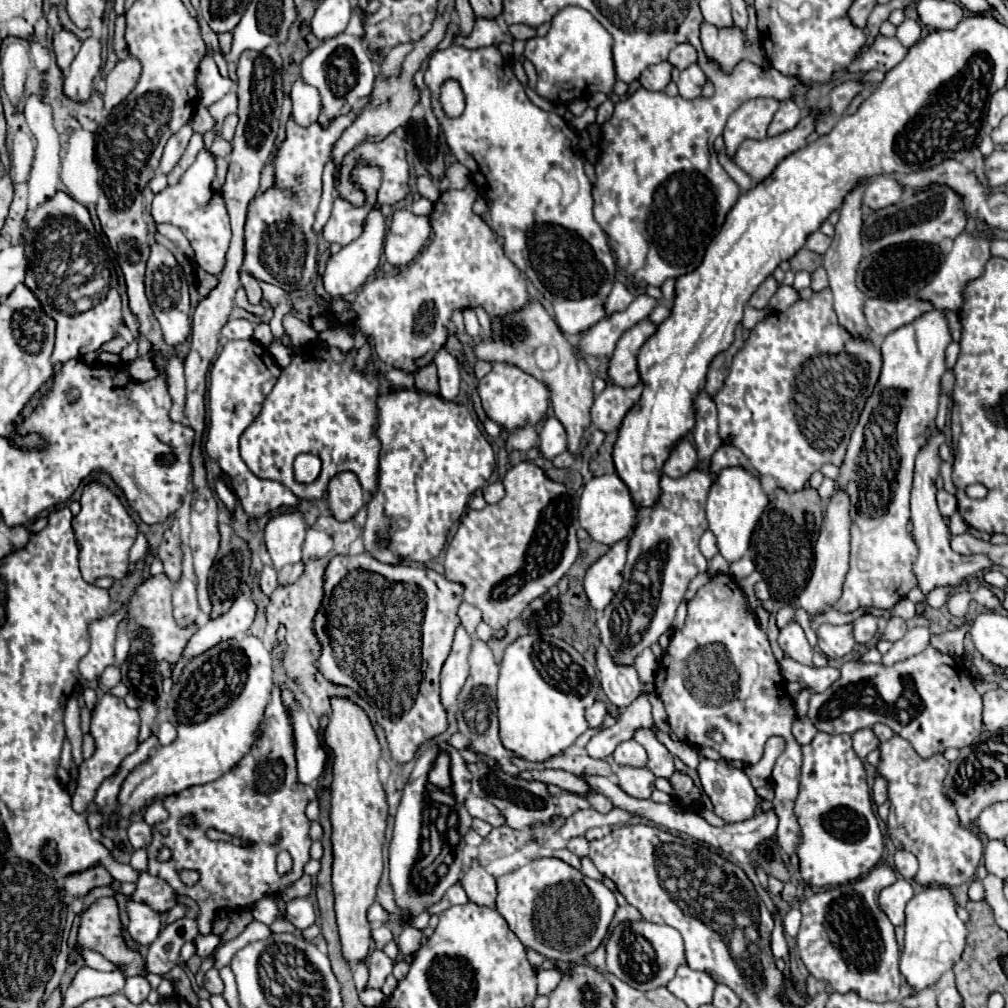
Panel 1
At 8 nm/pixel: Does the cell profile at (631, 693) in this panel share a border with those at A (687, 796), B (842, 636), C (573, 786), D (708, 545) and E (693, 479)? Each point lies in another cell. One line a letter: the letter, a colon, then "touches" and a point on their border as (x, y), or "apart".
A: apart
B: apart
C: apart
D: apart
E: touches (612, 654)

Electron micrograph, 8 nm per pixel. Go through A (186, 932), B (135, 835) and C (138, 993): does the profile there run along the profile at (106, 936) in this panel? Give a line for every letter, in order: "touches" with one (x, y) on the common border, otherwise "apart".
A: touches (144, 965)
B: apart
C: touches (135, 975)

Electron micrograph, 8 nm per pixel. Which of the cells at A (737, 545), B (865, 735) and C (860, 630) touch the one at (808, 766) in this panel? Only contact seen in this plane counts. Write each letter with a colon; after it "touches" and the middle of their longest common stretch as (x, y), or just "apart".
A: apart
B: touches (853, 749)
C: apart

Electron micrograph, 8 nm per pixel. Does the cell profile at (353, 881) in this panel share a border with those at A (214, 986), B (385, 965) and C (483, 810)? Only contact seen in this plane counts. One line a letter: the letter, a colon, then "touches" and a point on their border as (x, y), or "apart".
A: apart
B: touches (368, 954)
C: apart

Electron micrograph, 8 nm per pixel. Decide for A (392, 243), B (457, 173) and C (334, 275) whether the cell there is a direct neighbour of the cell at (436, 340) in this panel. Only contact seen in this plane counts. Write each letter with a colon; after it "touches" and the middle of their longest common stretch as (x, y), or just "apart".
A: touches (423, 247)
B: touches (456, 188)
C: touches (363, 285)

